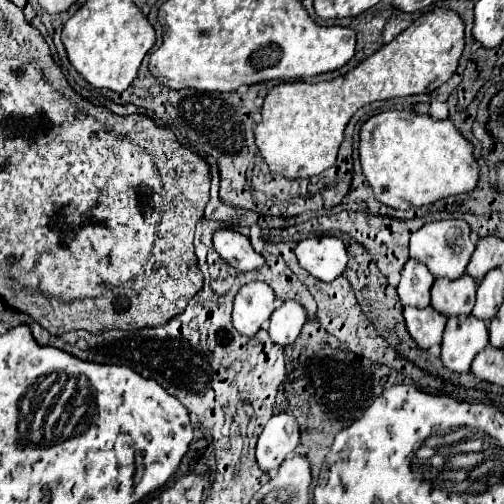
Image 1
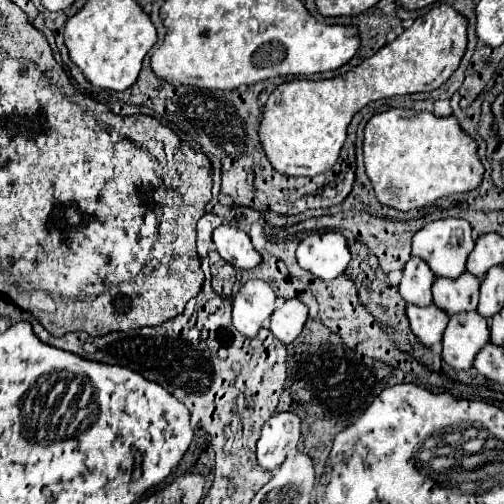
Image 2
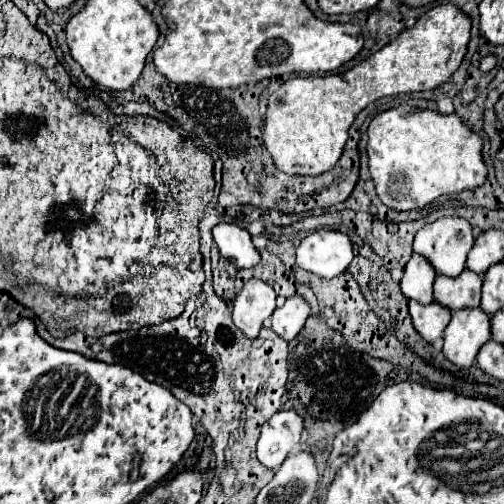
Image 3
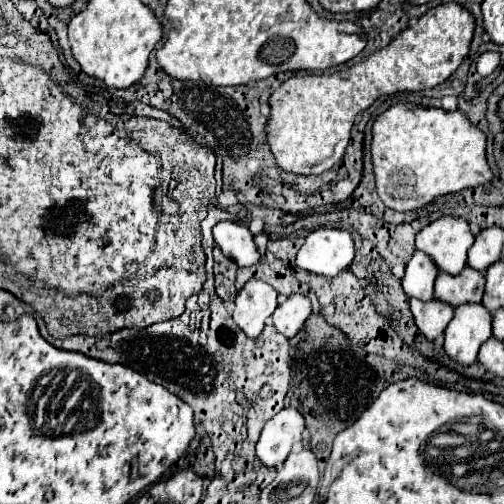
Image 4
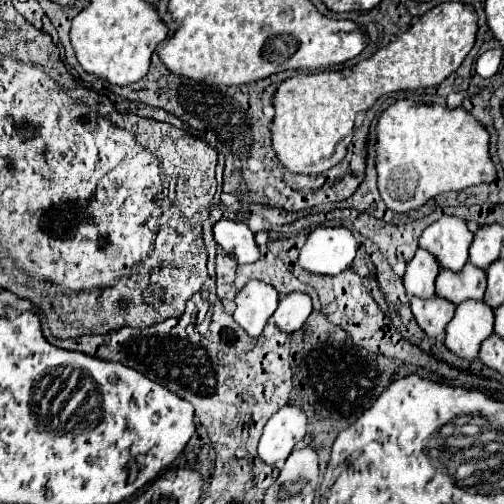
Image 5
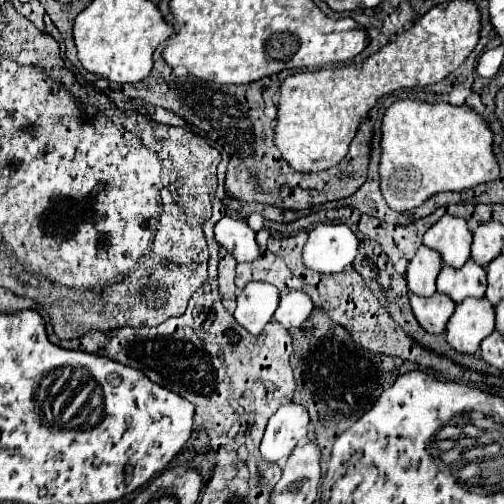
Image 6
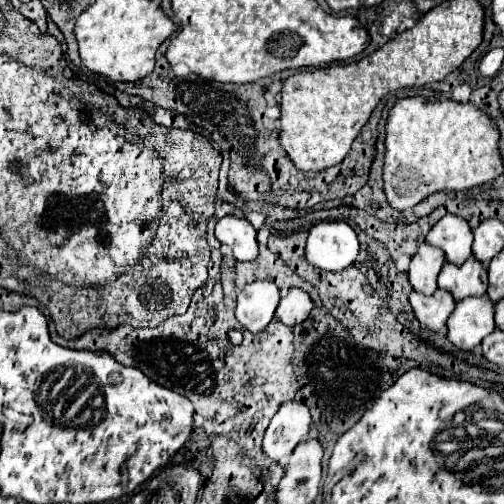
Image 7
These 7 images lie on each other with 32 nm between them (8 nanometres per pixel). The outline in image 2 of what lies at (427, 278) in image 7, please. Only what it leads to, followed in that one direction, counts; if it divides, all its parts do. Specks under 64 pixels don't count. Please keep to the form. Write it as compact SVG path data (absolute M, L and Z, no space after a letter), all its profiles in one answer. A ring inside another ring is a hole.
M412 256L408 264L404 266L402 272L402 282L400 282L400 294L406 302L418 304L418 306L428 306L432 304L432 284L434 284L432 270L424 260L418 256Z

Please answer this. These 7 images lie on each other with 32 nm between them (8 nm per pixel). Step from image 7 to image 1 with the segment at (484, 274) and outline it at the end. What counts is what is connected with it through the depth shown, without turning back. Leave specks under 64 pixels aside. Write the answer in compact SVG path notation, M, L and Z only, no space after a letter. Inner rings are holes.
M464 274L460 280L436 280L432 286L432 306L444 316L470 314L476 302L476 282Z

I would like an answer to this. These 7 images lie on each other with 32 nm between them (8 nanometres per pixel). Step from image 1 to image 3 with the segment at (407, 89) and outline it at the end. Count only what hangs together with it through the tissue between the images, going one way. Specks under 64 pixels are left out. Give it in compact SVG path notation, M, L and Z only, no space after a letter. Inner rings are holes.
M454 4L430 8L416 24L398 34L396 40L352 66L344 74L296 76L280 84L268 100L264 118L264 144L280 172L318 176L330 170L342 156L348 130L360 110L370 102L398 92L432 90L444 84L460 66L468 42L472 20Z

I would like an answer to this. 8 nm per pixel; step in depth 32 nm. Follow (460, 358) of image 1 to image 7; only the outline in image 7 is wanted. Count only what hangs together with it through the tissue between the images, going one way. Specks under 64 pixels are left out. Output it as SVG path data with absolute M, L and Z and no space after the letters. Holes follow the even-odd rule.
M488 294L484 296L476 296L476 298L468 298L468 300L460 300L456 302L454 312L448 318L448 340L460 348L460 350L476 350L476 346L482 342L484 336L488 336L490 332L494 332L494 304L488 298Z

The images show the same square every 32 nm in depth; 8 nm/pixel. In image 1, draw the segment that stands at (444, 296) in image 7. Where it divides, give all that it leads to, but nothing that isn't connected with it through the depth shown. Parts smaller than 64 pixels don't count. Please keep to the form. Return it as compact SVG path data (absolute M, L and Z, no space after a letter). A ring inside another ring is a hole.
M432 306L428 308L404 308L404 318L410 336L420 348L430 348L442 342L442 332L446 326L446 316L440 316Z

